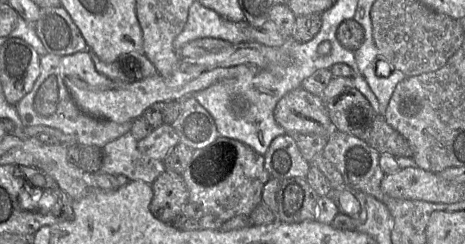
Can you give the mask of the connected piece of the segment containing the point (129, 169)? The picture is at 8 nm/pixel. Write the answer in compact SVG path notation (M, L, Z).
M126 133L102 147L103 160L99 173L124 175L130 181L140 180L152 184L165 171L163 161L141 153L137 140Z

